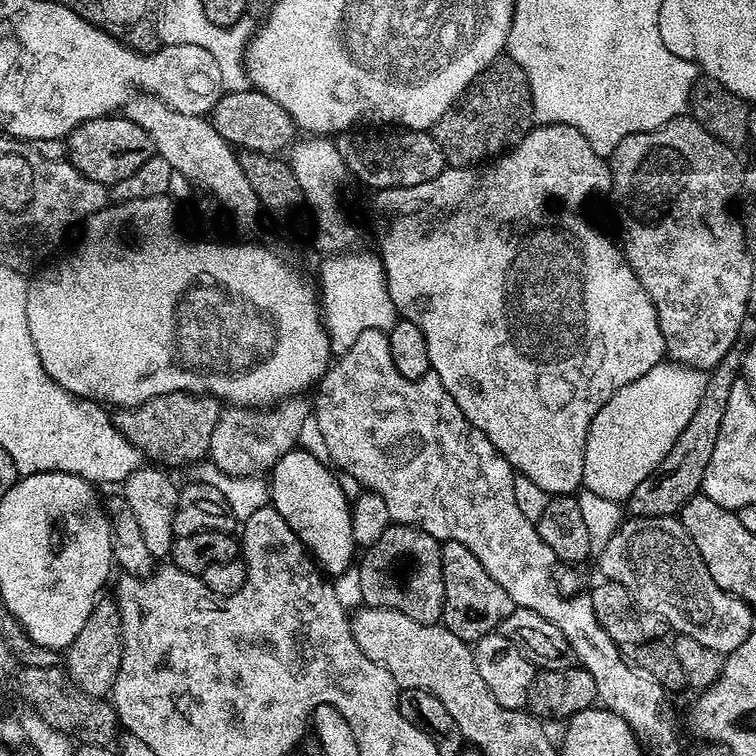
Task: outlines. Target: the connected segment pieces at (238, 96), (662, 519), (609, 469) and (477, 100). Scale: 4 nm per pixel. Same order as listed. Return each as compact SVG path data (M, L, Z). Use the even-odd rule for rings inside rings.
M251 86L237 92L224 92L212 108L210 119L214 130L218 130L218 134L229 146L248 152L283 153L293 143L298 132L290 114L286 114L286 110L282 110L274 98Z
M645 516L630 518L606 542L604 548L599 549L600 572L605 581L620 584L632 597L637 608L642 612L651 612L654 616L661 616L673 633L689 636L702 646L710 646L710 650L727 654L738 650L742 642L754 631L752 624L753 609L744 600L731 592L724 592L710 578L710 570L706 570L706 562L702 562L702 554L698 554L698 546L686 534L682 522L676 516Z
M661 362L642 378L622 386L594 414L584 440L584 482L587 491L617 502L627 501L638 482L646 478L670 454L670 446L686 430L686 422L698 407L698 398L706 390L707 375L674 362Z
M501 58L476 77L463 96L430 129L430 133L441 147L448 166L471 168L515 148L533 127L530 82L518 62L511 58Z

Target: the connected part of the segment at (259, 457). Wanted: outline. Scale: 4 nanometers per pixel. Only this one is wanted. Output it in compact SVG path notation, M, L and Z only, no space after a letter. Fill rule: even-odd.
M300 393L289 397L277 408L247 409L243 406L225 407L220 414L218 425L210 438L209 461L218 466L227 476L255 476L271 471L273 465L293 451L302 430L314 410L309 395Z

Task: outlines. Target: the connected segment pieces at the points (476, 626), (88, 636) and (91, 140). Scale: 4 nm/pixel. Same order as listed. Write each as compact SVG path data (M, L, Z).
M446 540L440 546L440 561L442 562L442 582L444 583L444 614L443 627L450 630L458 638L475 642L499 629L507 616L517 607L510 594L486 574L486 566L462 546L462 542Z
M97 599L96 605L92 607L90 618L86 618L86 626L78 630L78 638L74 638L74 642L66 649L65 656L68 657L65 660L63 657L62 660L67 679L71 683L73 680L80 687L77 689L83 695L97 698L107 697L111 693L124 653L120 611L116 608L115 599L104 599Z
M101 114L92 120L83 120L73 132L68 133L66 143L70 163L86 174L86 178L105 186L122 182L122 178L130 178L142 162L154 155L150 134L123 114Z

